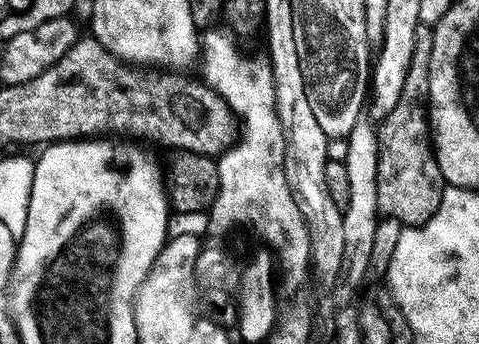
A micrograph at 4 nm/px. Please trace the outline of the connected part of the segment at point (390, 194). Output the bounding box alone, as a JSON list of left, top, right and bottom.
[375,23,444,227]

